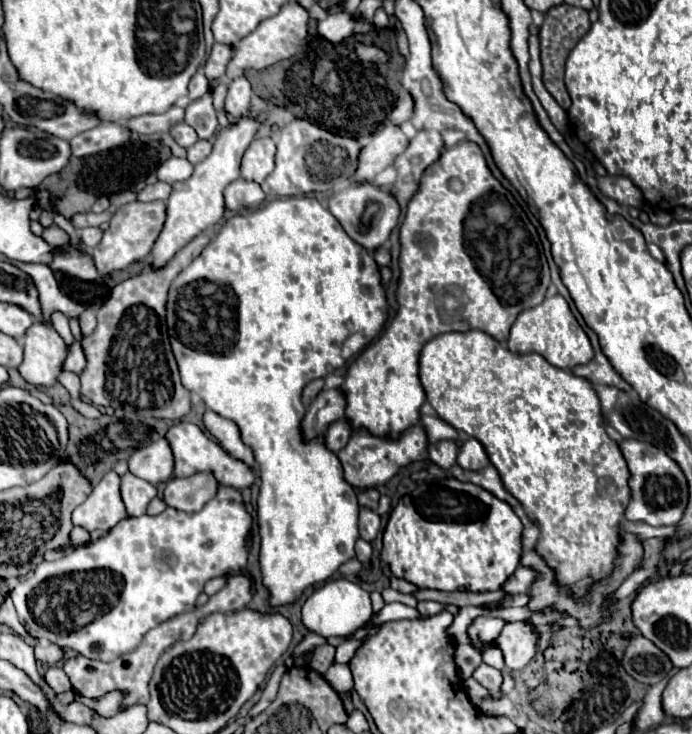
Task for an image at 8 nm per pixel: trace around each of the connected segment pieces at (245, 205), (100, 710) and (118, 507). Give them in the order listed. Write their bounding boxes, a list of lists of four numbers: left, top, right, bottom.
[[224,179,266,213],[82,691,124,717],[72,471,128,531]]

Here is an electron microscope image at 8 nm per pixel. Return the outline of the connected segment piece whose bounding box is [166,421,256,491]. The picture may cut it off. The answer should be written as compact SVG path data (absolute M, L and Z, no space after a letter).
M178 423L172 425L166 433L166 439L172 445L172 453L174 453L174 477L192 477L196 473L212 473L218 485L226 485L226 487L236 487L236 491L248 489L254 485L256 481L256 471L246 465L244 461L232 457L228 451L224 451L216 441L208 439L196 425L192 423Z

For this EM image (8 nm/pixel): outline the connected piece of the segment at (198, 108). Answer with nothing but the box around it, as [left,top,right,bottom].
[184,91,218,139]

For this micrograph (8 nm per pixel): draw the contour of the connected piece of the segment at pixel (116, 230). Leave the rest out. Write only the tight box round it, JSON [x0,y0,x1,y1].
[92,201,166,275]

